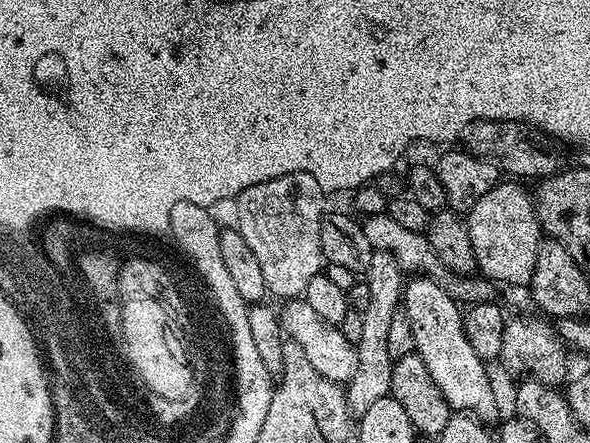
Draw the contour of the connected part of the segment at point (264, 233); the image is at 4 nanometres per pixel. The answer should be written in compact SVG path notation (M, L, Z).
M302 176L303 188L299 195L290 187L288 177L273 177L269 181L261 181L249 189L245 189L234 200L235 219L241 237L245 237L249 249L253 249L258 263L261 265L261 274L265 276L267 290L272 296L283 299L282 301L295 301L306 292L309 281L317 277L324 270L325 260L321 249L321 231L319 222L325 214L323 199L325 192L315 186L313 177Z

